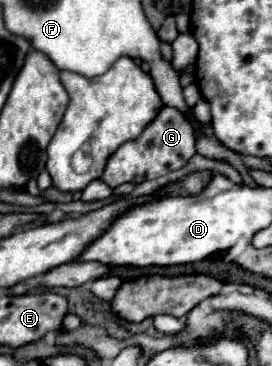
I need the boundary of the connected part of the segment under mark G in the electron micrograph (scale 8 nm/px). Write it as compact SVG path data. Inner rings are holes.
M164 106L158 114L158 118L146 126L146 130L142 132L142 136L138 140L126 142L122 144L110 158L108 164L104 168L104 174L100 176L100 180L104 180L110 188L118 188L124 182L144 182L144 180L152 180L158 176L164 176L172 170L182 168L194 154L196 136L194 136L194 128L190 126L190 122L186 120L186 116L182 116L182 112L176 112L174 108Z

